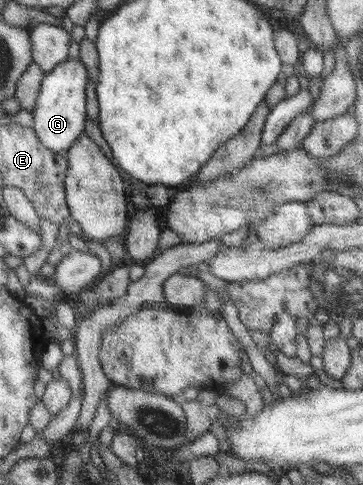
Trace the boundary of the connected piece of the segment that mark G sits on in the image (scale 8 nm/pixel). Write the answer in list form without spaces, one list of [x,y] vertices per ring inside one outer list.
[[[81,60],[62,62],[43,78],[37,104],[32,109],[33,129],[36,130],[41,143],[49,147],[49,150],[57,153],[68,152],[69,147],[83,134],[87,122],[85,86],[87,86],[87,70]]]

